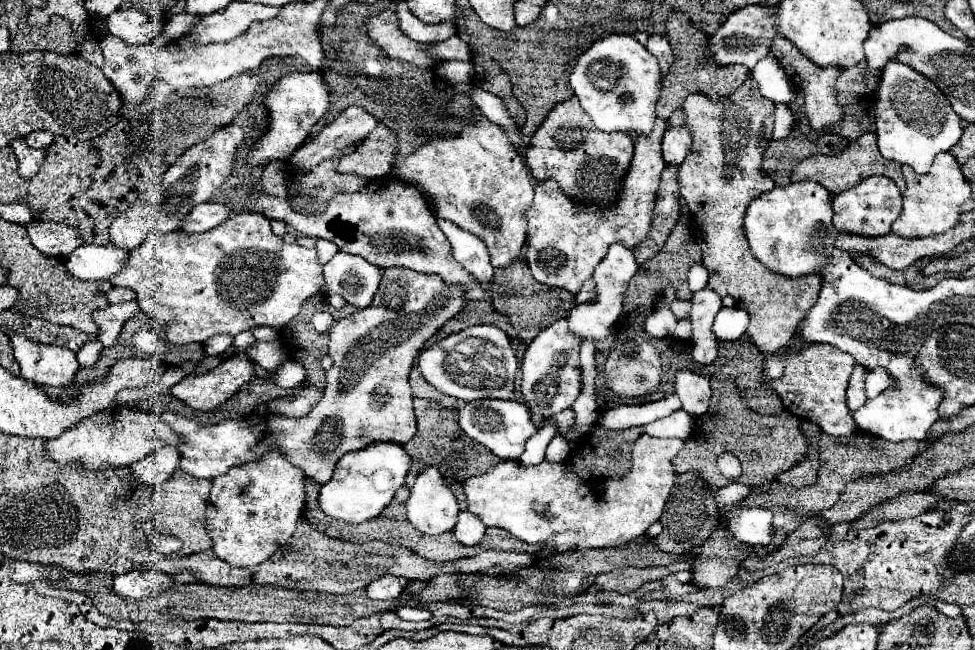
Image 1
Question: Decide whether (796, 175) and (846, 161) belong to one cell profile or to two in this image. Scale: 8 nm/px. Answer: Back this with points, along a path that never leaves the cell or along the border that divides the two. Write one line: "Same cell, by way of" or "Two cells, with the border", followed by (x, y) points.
Same cell, by way of (821, 165)

